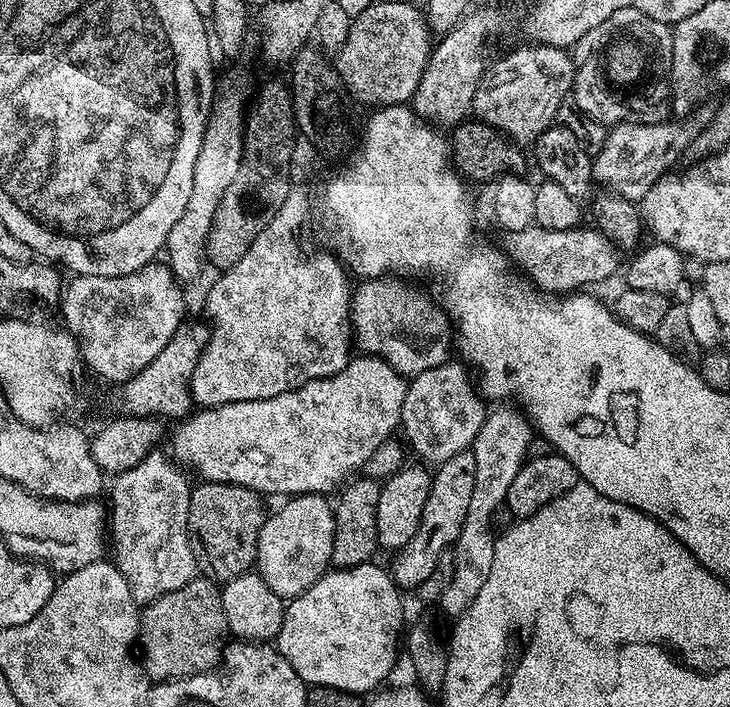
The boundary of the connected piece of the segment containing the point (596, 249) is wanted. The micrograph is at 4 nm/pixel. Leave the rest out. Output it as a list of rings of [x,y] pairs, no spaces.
[[[533,226],[526,230],[518,230],[517,232],[504,232],[502,236],[504,238],[502,248],[510,257],[511,263],[531,283],[535,284],[540,291],[553,294],[566,294],[571,290],[580,290],[585,286],[592,286],[588,284],[600,284],[603,280],[610,279],[616,271],[619,273],[622,268],[622,260],[620,264],[622,252],[616,247],[615,242],[606,233],[600,232],[595,226],[584,227],[577,226],[568,230],[546,230],[539,226]]]

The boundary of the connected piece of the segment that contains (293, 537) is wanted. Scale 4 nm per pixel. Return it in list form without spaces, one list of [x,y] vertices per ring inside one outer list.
[[[308,492],[304,496],[293,496],[285,499],[284,504],[276,513],[269,515],[264,521],[262,530],[258,534],[258,550],[256,551],[255,571],[282,598],[301,596],[318,578],[329,571],[332,564],[332,551],[334,550],[335,514],[333,501],[327,495],[319,492]]]

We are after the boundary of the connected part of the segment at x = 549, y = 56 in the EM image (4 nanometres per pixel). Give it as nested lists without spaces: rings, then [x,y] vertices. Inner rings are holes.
[[[535,42],[525,45],[525,48],[516,48],[513,52],[506,53],[501,60],[493,59],[487,65],[487,75],[481,80],[472,103],[475,115],[479,119],[491,128],[497,128],[500,133],[506,134],[509,141],[521,146],[531,145],[546,129],[557,123],[560,107],[564,100],[569,99],[572,79],[576,73],[575,59],[565,49]]]

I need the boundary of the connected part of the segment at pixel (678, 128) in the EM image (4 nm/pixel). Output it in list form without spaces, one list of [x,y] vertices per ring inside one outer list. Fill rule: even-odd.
[[[668,118],[659,124],[617,124],[605,135],[602,150],[592,161],[592,174],[597,185],[605,184],[609,193],[633,202],[643,201],[644,196],[669,171],[668,168],[683,152],[687,153],[696,137],[704,131],[702,119],[688,118],[681,122]]]

